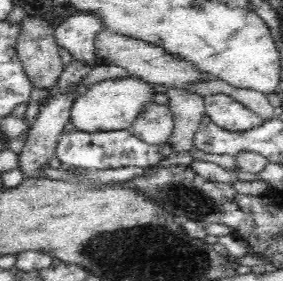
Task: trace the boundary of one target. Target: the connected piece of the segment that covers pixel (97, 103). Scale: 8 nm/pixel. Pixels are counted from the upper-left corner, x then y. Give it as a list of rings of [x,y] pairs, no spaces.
[[[142,80],[105,81],[90,86],[84,96],[80,96],[71,108],[70,124],[76,133],[97,134],[112,130],[130,130],[131,122],[142,103],[152,101],[154,90],[151,84]]]

